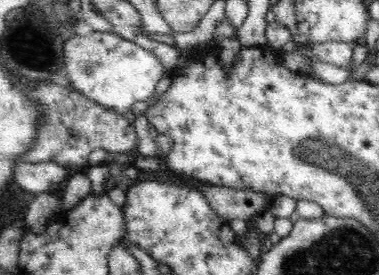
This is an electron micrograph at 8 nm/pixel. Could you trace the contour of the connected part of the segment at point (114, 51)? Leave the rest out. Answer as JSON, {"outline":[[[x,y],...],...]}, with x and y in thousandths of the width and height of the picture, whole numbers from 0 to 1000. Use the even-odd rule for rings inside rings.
{"outline":[[[293,113],[203,127],[172,156],[177,287],[219,338],[227,360],[325,418],[351,375],[404,356],[435,295],[435,244],[398,185],[351,149],[322,142]]]}

